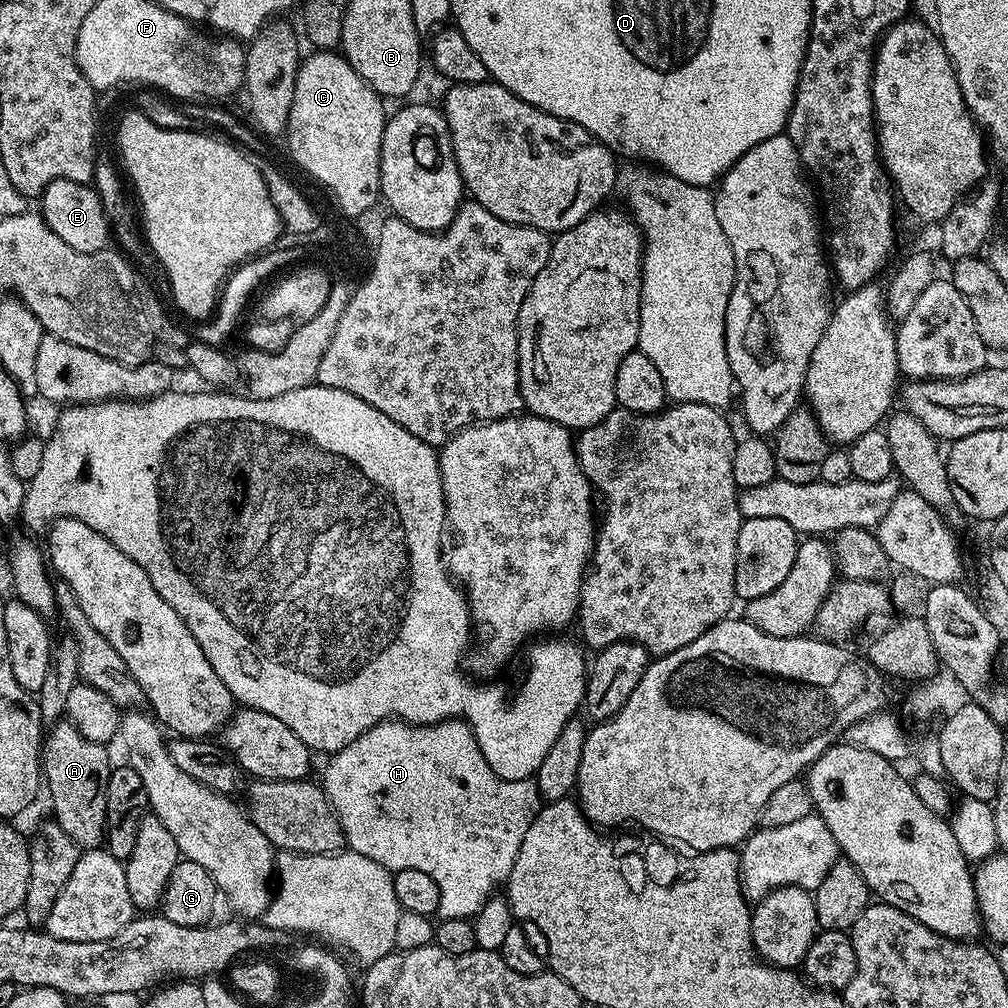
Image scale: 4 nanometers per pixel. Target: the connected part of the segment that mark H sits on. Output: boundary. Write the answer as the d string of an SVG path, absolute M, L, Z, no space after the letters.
M395 718L384 720L381 724L370 726L366 734L358 734L350 746L342 750L331 753L327 757L328 765L324 768L324 780L322 787L325 795L328 796L328 803L332 805L336 812L337 820L341 823L344 831L345 845L351 851L365 855L373 862L389 869L391 873L398 870L423 870L434 878L435 885L438 886L440 901L436 916L440 920L446 918L462 918L463 920L475 917L481 906L493 895L496 887L503 885L508 879L510 870L514 870L514 858L518 858L518 850L522 850L522 838L526 838L526 830L530 830L532 817L540 813L542 807L542 797L536 788L535 779L531 780L507 780L498 778L494 770L486 763L486 758L482 758L482 750L478 750L478 738L474 738L472 728L467 720L459 718L454 720L443 720L437 724L407 724L404 720Z

